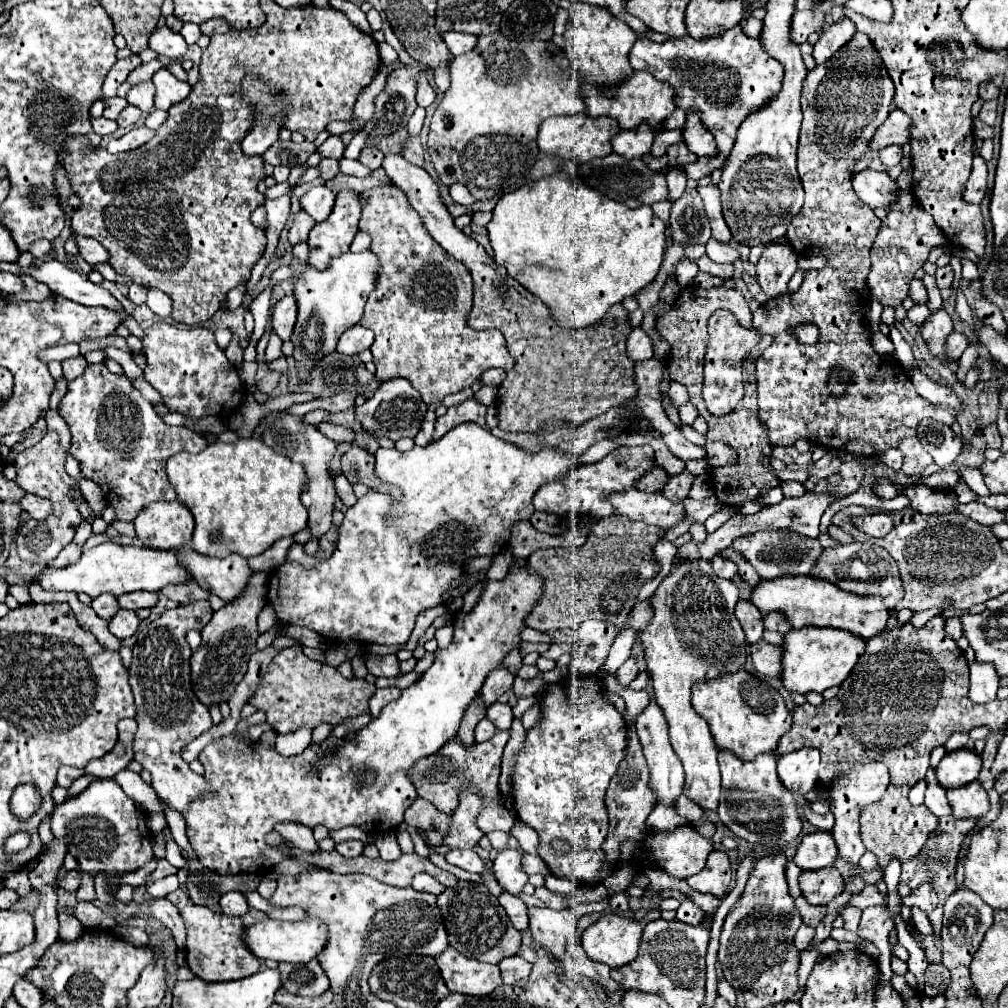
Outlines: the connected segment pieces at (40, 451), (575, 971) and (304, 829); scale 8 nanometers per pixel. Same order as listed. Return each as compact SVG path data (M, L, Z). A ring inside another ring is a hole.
M47 431L45 437L35 447L25 449L13 461L13 465L17 469L15 483L19 487L23 487L27 493L49 499L51 505L53 505L53 511L45 521L27 519L21 525L21 529L17 533L17 551L19 551L19 557L23 561L49 563L51 559L55 559L59 555L59 551L65 545L69 545L73 541L75 529L81 523L81 513L79 513L79 507L77 507L77 499L81 499L83 495L71 495L73 489L79 491L79 483L73 477L67 475L65 457L67 457L67 453L63 451L63 447L59 443L59 435L55 431Z
M530 907L527 911L529 929L531 933L533 933L535 943L539 943L539 945L563 967L563 973L565 973L567 979L575 979L577 975L581 975L581 977L587 977L587 979L591 979L593 983L601 985L601 987L603 987L605 991L609 991L609 993L621 989L621 985L609 977L609 967L603 965L603 963L595 963L595 961L587 959L587 955L585 955L585 951L581 949L581 945L575 943L577 919L573 917L571 911L567 911L567 909L555 911L547 907Z
M277 823L275 825L275 831L281 833L289 843L293 843L295 847L303 849L303 851L309 851L309 853L315 853L319 847L317 847L317 841L313 837L313 829L307 827L307 825L301 825L301 823Z

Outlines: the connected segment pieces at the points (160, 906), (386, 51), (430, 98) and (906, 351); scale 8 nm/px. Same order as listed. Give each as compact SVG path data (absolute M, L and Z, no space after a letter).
M153 899L151 911L153 911L155 919L159 919L163 925L167 925L171 929L177 947L185 949L187 947L187 933L185 933L185 923L183 923L183 917L179 915L179 909L167 899Z
M387 43L379 45L379 55L381 55L383 65L391 65L391 63L397 61L397 51L391 45L387 45Z
M419 73L417 77L417 105L419 107L429 107L435 101L435 89L429 85L429 81L425 79L425 73Z
M879 321L879 331L891 339L891 343L895 345L895 355L897 359L907 367L907 369L915 369L915 359L913 359L913 353L911 353L911 347L909 343L901 337L901 333L893 327L893 325L887 325L883 321Z

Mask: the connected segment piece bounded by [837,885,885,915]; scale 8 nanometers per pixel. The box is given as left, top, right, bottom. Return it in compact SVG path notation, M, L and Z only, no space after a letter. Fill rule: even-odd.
M867 885L867 887L861 889L861 893L853 895L843 907L839 907L839 909L837 909L837 915L841 915L841 911L843 911L845 907L859 907L859 909L865 909L865 907L877 905L877 903L885 903L883 895L877 891L875 885Z

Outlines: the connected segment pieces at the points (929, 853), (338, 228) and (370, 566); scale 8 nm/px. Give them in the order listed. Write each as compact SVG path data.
M953 815L949 817L941 817L939 819L939 827L933 831L933 835L927 839L927 843L923 845L923 849L919 851L919 855L915 855L913 859L903 863L903 873L901 873L901 881L905 881L911 889L919 887L921 883L933 883L937 895L939 895L939 907L935 911L931 911L929 921L933 925L933 929L941 929L941 921L943 921L943 903L945 899L957 889L955 883L955 867L957 867L957 859L959 859L959 851L961 845L965 841L965 837L973 831L973 827L979 823L979 819L957 819Z
M341 191L337 195L333 213L325 221L315 223L309 233L307 265L323 271L329 267L331 259L349 251L357 233L361 207L363 199L355 191Z
M463 423L455 429L451 429L445 437L441 437L439 441L435 443L429 443L425 447L413 447L411 451L397 451L395 447L391 449L377 449L375 453L375 473L377 477L381 477L383 481L389 481L391 485L397 485L403 489L403 499L393 503L389 495L383 495L383 493L377 493L377 491L369 491L365 497L361 497L353 507L347 509L345 513L345 519L343 519L343 525L341 525L341 533L339 533L339 549L335 549L335 553L317 563L313 569L303 569L301 565L297 563L283 563L271 577L269 577L269 591L267 591L267 601L269 605L275 609L277 613L277 619L279 623L283 625L301 625L301 627L307 627L315 633L319 633L321 637L325 637L327 641L333 641L333 643L345 643L345 641L361 641L361 643L379 643L379 645L397 645L397 647L403 647L409 637L411 637L411 631L415 627L415 619L421 611L429 609L429 607L435 607L435 605L441 605L441 595L449 589L451 581L457 579L459 575L463 575L463 567L465 567L465 561L469 561L471 557L477 557L477 555L495 555L495 553L501 553L511 537L511 525L515 521L527 521L531 515L533 515L533 495L537 493L537 489L545 483L551 483L551 481L557 481L557 479L563 479L573 463L577 463L577 459L557 451L557 449L541 449L539 453L527 453L503 439L497 439L495 435L491 435L489 429L483 429L479 425L473 425L473 423Z

